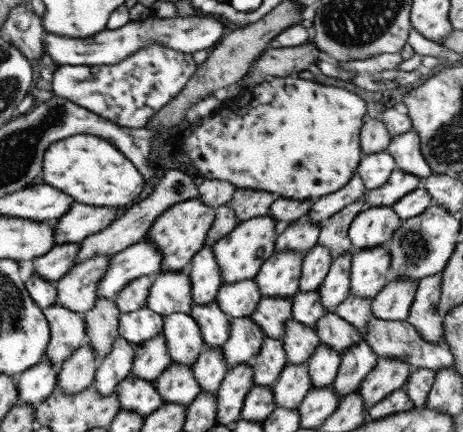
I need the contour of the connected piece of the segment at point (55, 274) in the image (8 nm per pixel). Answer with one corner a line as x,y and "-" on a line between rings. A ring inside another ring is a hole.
79,242
54,245
46,254
31,260
31,274
56,283
73,266
77,252
79,252

